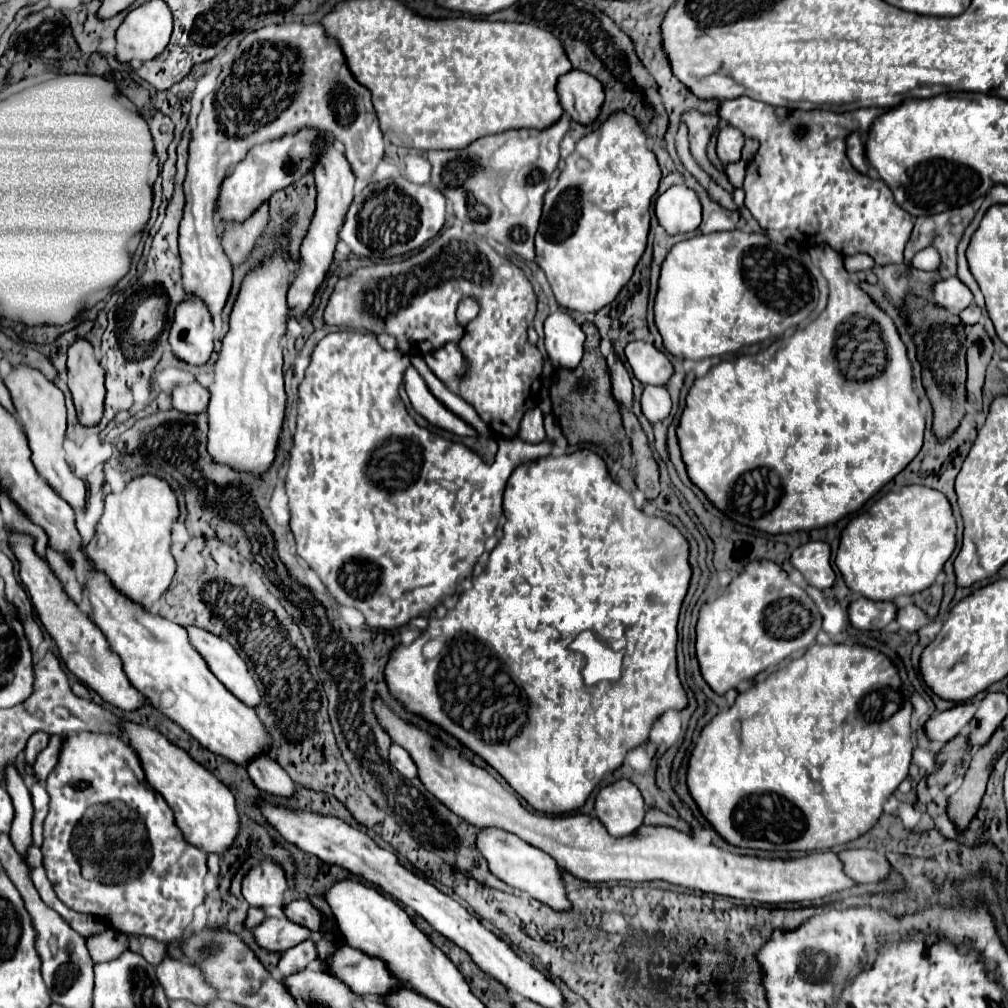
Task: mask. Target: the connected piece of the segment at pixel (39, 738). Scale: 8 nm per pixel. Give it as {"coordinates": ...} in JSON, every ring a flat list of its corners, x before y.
{"coordinates":[[36,732,36,734,32,734,32,736,28,738,28,744,26,744,26,760,28,760,30,764,34,764,36,754,38,754,40,750,44,750,48,742,50,742,50,734,46,734,46,732]]}

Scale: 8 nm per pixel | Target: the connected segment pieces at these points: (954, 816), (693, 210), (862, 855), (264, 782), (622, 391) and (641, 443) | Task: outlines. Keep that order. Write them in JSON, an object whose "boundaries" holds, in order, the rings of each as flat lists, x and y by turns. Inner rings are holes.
{"boundaries":[[[976,752,962,786,948,798,946,806,948,818,960,832,968,830,968,824,976,816,990,772,992,772,992,754,988,754,986,760,986,752]],[[672,186,656,200,656,218,658,224,668,234,692,232,702,220,702,206,698,196,682,186]],[[844,850,838,854,844,862,844,872,860,884,878,884,892,872,888,858,876,850]],[[268,752,252,758,246,768,250,778,262,792,274,796,292,796,296,790,296,784,290,780,286,770]],[[608,352,608,354,606,354,606,362,608,362,610,380,612,380,614,400,616,400,620,406,630,408,630,406,632,406,632,382,630,382,630,374,628,374,626,366,614,356,614,352]],[[640,426,634,428,632,436,632,452,636,458,636,486,644,492,646,500,654,500,660,494,660,482,658,482,658,466,652,458,652,452,648,448,648,440]]]}

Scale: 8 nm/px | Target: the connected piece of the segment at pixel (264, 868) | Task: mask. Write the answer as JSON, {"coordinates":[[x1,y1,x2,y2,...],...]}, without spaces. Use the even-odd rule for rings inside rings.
{"coordinates":[[270,856,262,858,262,862,258,862,258,866,252,866,242,878,242,896,250,906,282,908,286,904,284,890,286,890,286,872]]}

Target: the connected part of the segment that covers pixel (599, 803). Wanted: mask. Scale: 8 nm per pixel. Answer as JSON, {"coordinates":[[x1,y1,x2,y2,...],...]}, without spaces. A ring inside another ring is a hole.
{"coordinates":[[626,778,604,786,596,794,594,814,612,836,632,834,636,828,642,826,644,812,646,810,640,790]]}

